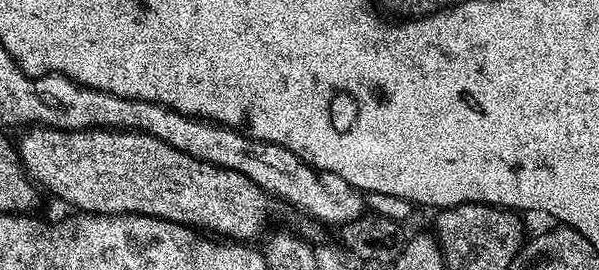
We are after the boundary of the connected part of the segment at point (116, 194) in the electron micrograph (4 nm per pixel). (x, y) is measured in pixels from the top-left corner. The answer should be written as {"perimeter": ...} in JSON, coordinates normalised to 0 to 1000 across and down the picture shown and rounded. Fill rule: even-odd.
{"perimeter":[[[52,463],[42,485],[37,515],[28,515],[27,559],[30,593],[37,604],[37,626],[50,648],[50,670],[62,681],[72,707],[92,719],[104,748],[112,748],[117,763],[125,763],[125,781],[139,793],[239,793],[255,807],[272,807],[282,822],[297,822],[302,837],[329,844],[337,859],[349,859],[357,874],[369,874],[377,889],[424,889],[431,863],[444,837],[444,819],[451,807],[452,722],[446,719],[441,696],[434,696],[414,652],[401,652],[401,637],[387,637],[372,615],[347,607],[287,548],[287,533],[274,533],[274,519],[255,511],[252,496],[234,496],[222,481],[93,481],[87,467]]]}

